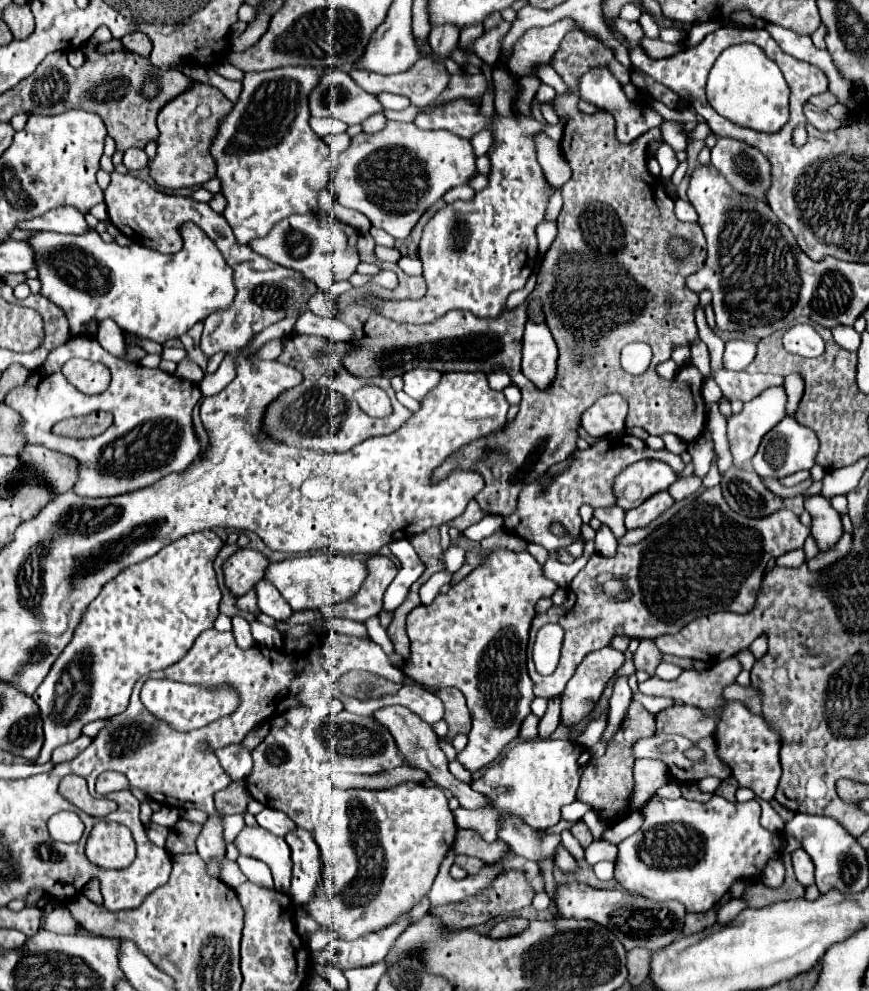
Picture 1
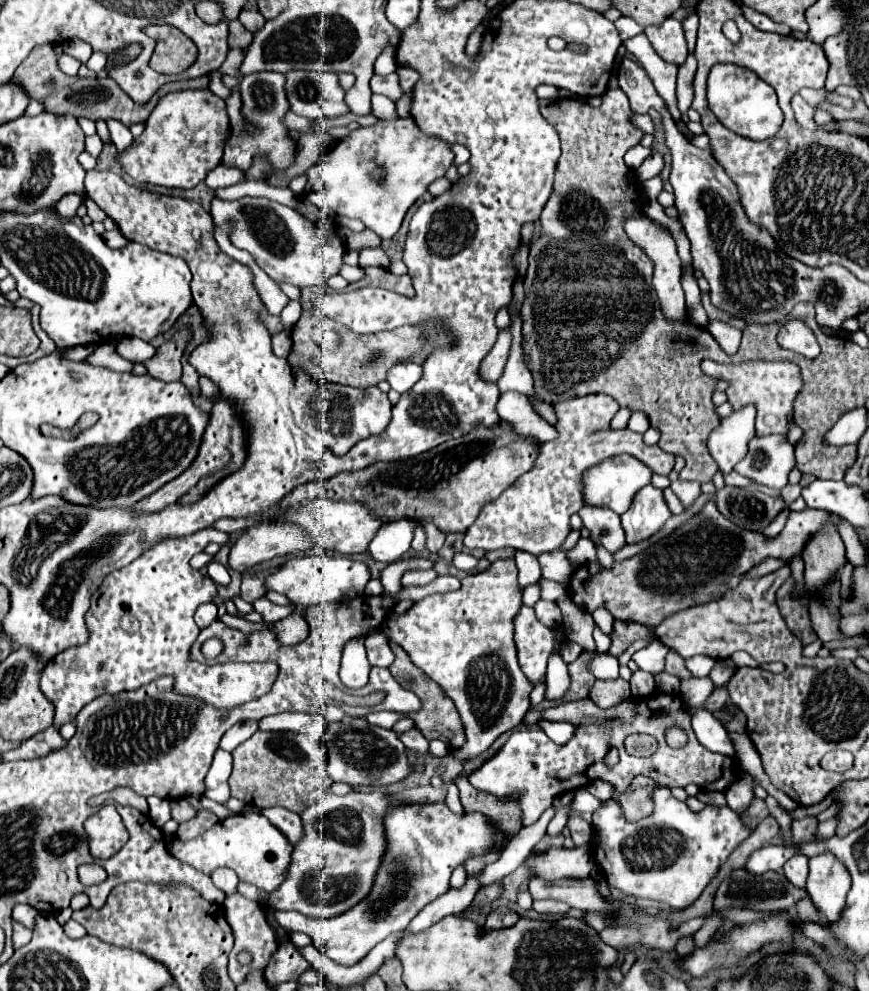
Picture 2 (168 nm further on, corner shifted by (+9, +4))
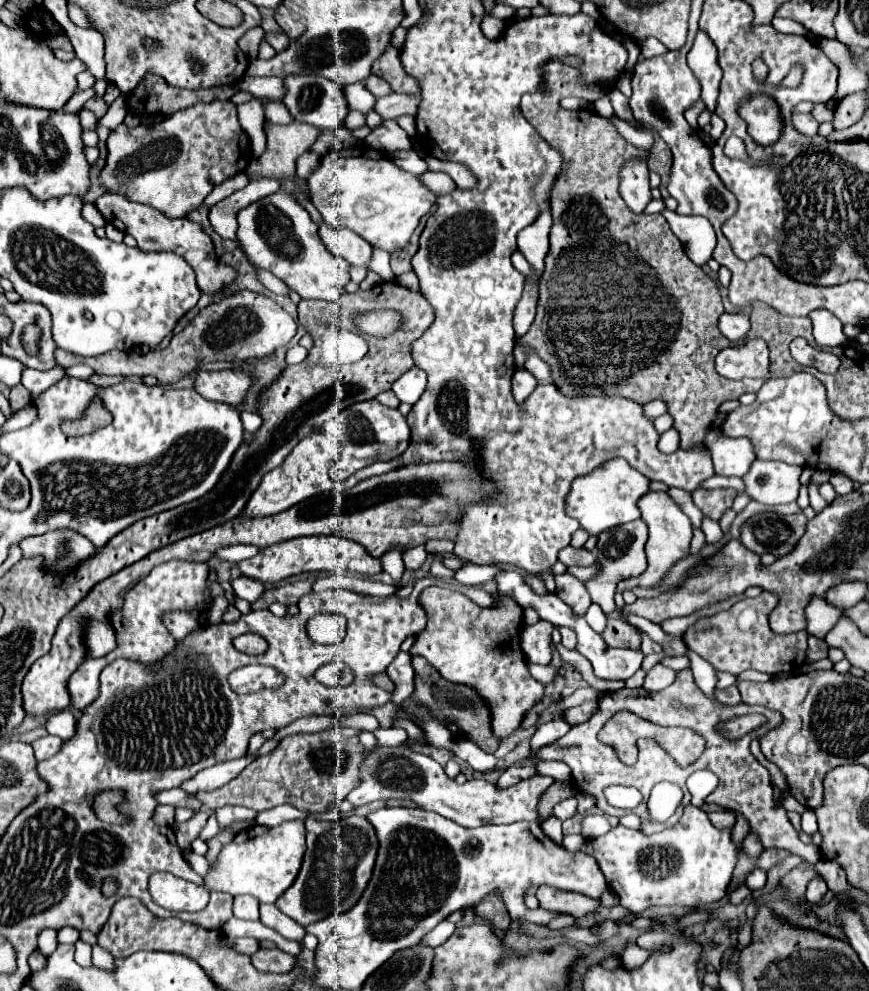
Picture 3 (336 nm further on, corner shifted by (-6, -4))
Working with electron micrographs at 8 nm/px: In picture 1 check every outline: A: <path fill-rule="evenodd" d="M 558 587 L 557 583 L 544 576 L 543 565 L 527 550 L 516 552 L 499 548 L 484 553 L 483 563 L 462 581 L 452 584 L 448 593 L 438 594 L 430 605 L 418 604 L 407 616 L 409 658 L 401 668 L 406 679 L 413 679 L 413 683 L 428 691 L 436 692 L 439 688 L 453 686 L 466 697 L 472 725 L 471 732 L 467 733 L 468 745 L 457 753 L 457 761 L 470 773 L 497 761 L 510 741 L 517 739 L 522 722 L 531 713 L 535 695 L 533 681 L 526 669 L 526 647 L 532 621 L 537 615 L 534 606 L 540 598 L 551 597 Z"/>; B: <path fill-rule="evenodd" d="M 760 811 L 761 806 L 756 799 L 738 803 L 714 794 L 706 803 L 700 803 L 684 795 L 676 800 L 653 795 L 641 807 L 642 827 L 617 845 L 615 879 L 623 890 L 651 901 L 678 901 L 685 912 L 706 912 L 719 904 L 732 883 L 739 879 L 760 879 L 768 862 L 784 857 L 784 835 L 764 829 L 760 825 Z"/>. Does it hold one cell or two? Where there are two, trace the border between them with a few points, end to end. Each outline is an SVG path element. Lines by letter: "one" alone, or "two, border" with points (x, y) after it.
A: one
B: one

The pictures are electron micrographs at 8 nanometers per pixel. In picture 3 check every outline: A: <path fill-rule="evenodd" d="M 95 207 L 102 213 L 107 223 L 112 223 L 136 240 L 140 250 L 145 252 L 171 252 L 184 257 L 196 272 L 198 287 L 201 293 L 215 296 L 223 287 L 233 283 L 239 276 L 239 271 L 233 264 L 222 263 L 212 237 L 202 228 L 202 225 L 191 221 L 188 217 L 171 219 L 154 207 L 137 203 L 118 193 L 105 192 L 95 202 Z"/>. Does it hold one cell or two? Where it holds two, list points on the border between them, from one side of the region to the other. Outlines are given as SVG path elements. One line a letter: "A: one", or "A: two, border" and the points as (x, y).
A: one

